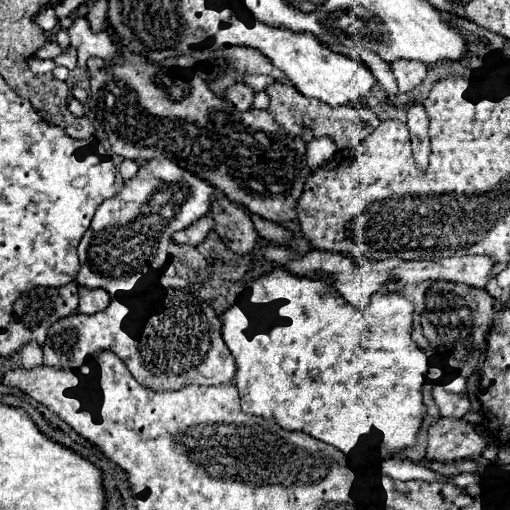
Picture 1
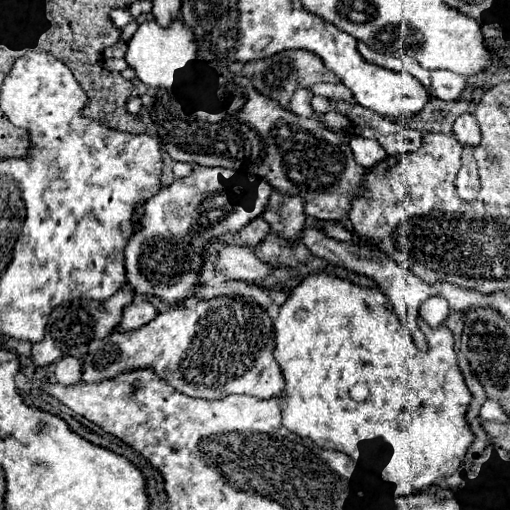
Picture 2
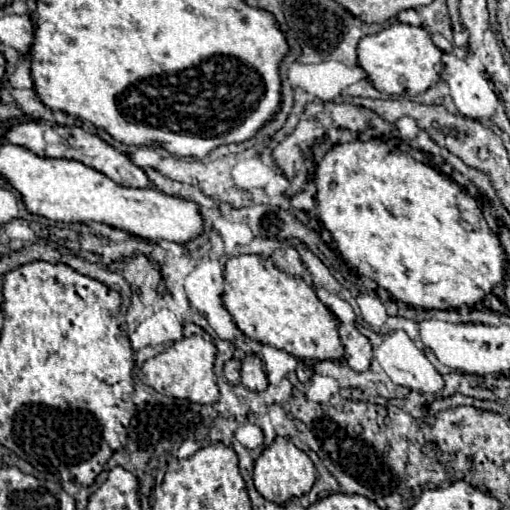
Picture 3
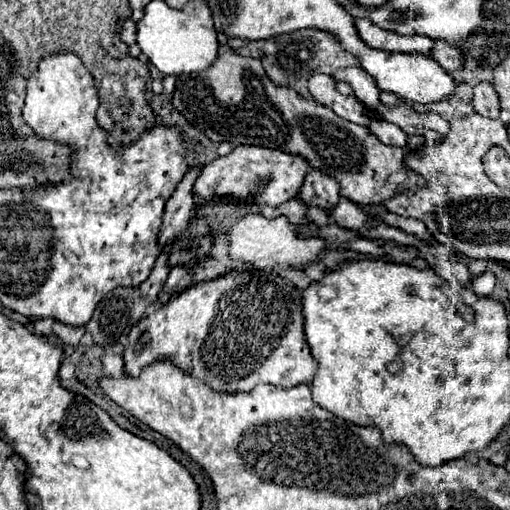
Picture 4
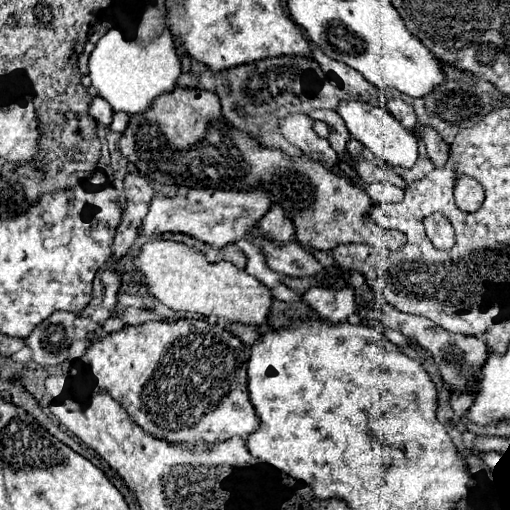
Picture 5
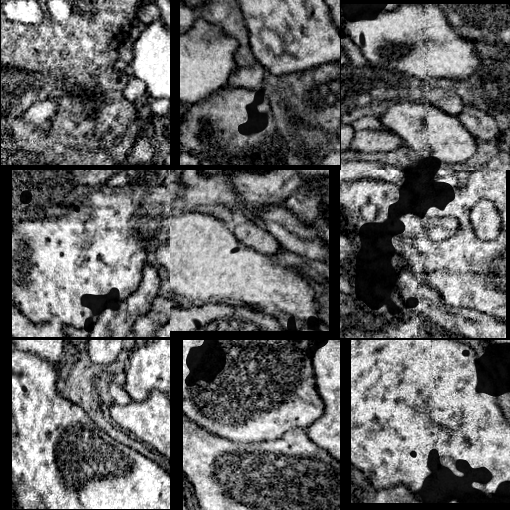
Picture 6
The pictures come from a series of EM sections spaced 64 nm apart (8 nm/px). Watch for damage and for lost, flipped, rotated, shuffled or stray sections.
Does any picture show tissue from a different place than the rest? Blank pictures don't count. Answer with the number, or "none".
3

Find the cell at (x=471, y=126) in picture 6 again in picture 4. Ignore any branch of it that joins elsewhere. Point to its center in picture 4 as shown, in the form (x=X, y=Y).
(x=486, y=103)

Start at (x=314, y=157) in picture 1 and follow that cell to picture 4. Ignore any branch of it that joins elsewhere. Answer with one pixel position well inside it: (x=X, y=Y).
(x=390, y=134)

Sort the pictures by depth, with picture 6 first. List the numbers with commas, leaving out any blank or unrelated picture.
6, 5, 4, 2, 1

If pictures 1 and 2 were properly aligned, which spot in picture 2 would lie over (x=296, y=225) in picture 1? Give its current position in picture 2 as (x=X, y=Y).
(x=344, y=224)

